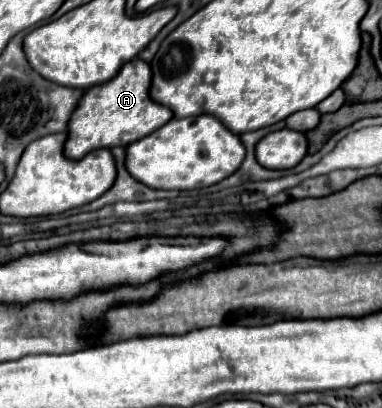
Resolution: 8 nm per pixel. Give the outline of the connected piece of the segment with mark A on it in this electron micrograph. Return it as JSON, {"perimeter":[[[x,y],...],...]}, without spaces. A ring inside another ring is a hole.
{"perimeter":[[[135,57],[121,67],[117,77],[103,85],[87,89],[77,105],[77,111],[71,115],[65,155],[69,159],[81,159],[89,151],[103,147],[127,147],[129,143],[135,143],[137,139],[143,139],[143,135],[151,135],[151,131],[157,131],[159,127],[169,123],[173,119],[173,113],[169,111],[169,107],[163,107],[149,97],[149,87],[151,67],[143,59]]]}

